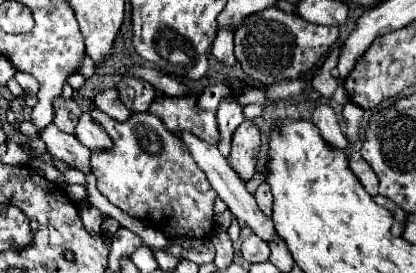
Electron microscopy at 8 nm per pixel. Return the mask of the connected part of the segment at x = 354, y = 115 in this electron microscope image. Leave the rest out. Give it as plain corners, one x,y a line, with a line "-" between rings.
349,101
349,103
343,107
343,117
345,117
345,121
347,121
347,137
349,137
351,141
357,141
357,139
359,139
359,123
361,123
361,119
363,119
363,109

